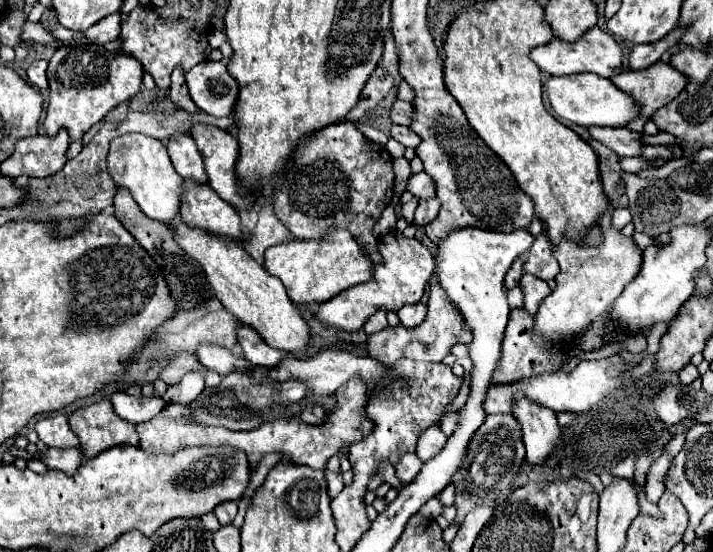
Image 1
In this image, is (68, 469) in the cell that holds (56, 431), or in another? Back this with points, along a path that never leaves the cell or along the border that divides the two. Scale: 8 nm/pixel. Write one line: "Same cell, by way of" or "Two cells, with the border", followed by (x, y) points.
Two cells, with the border (48, 447), (73, 449), (80, 446)

